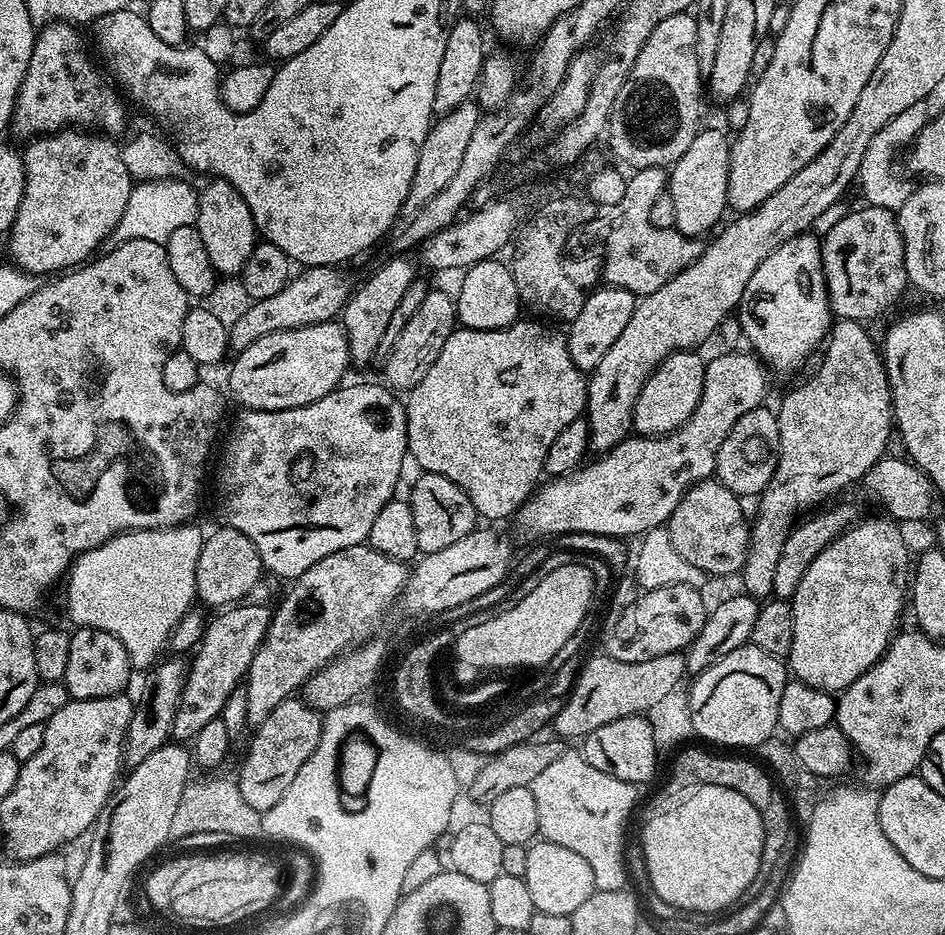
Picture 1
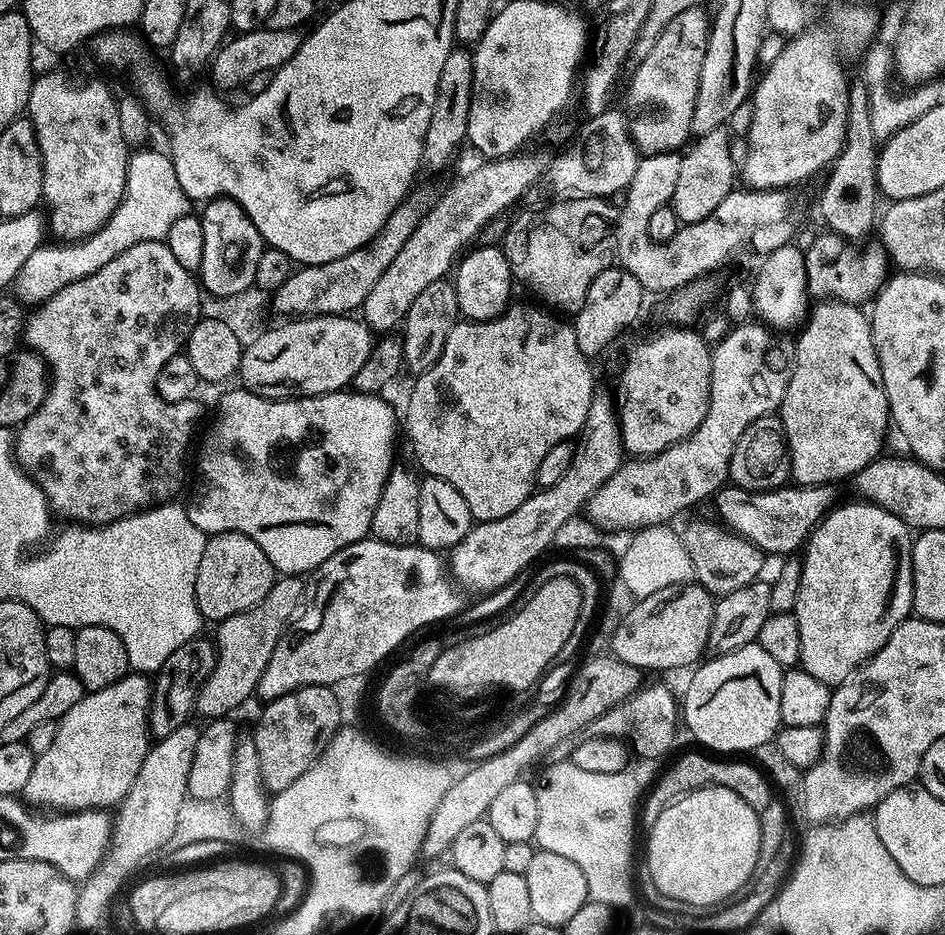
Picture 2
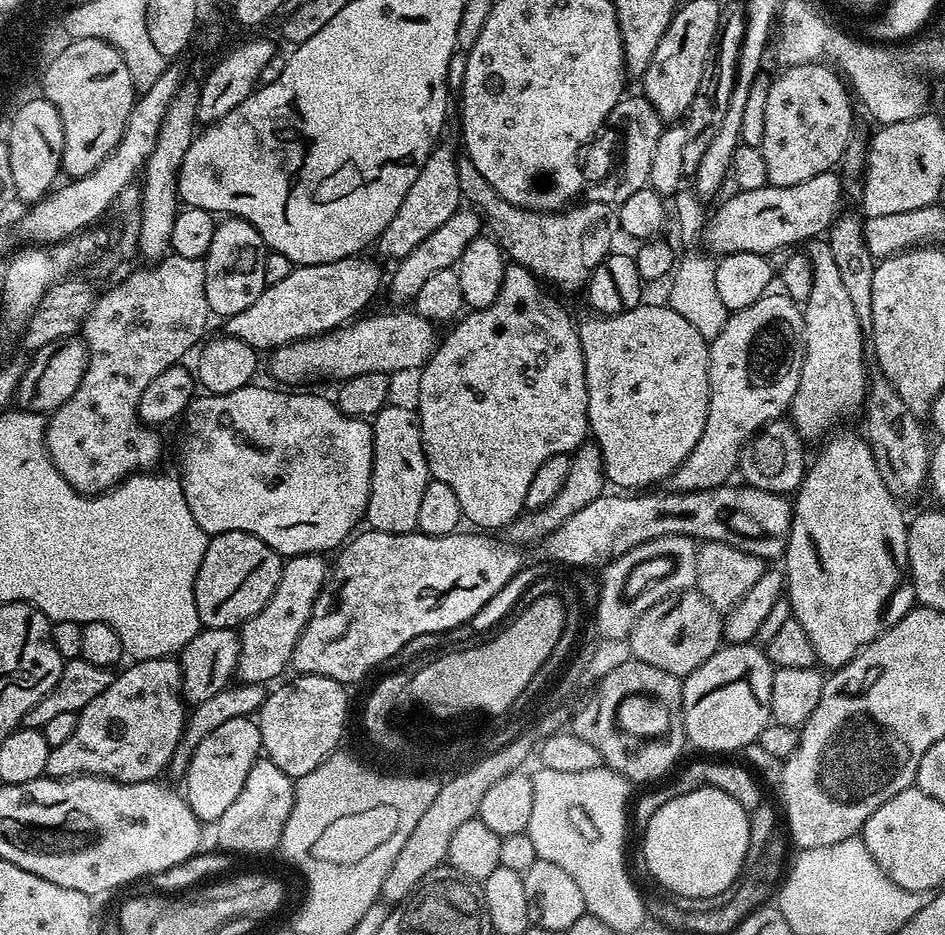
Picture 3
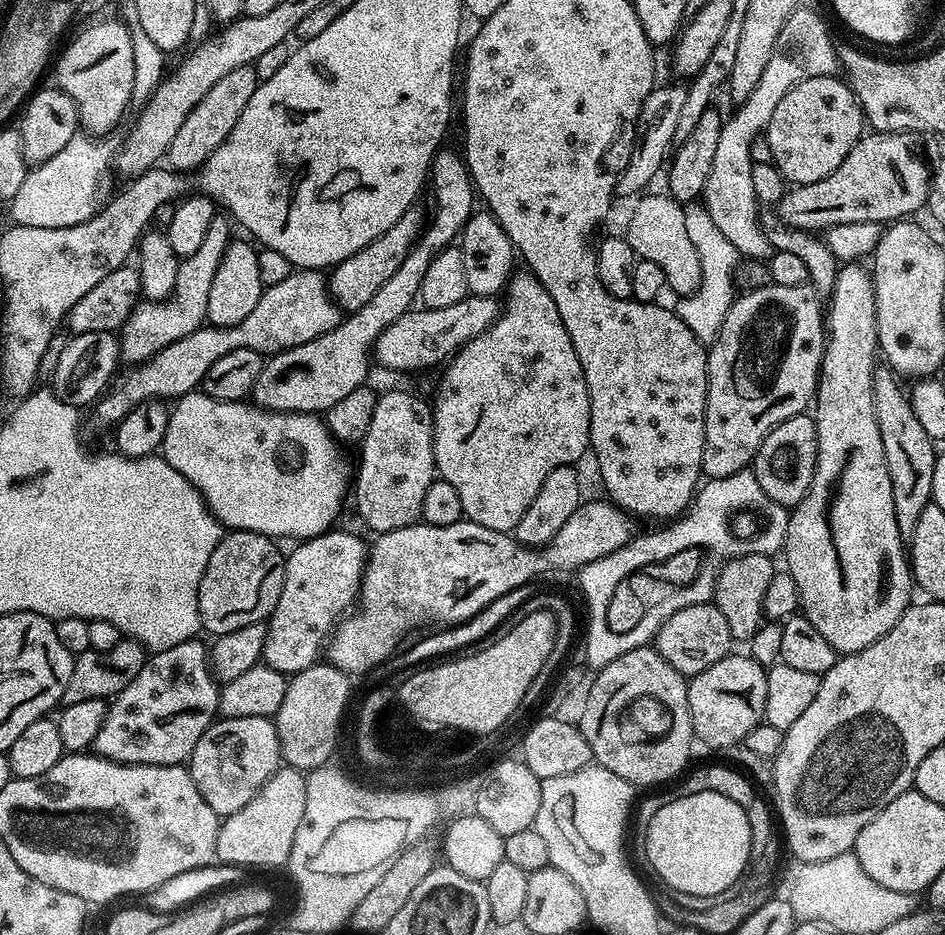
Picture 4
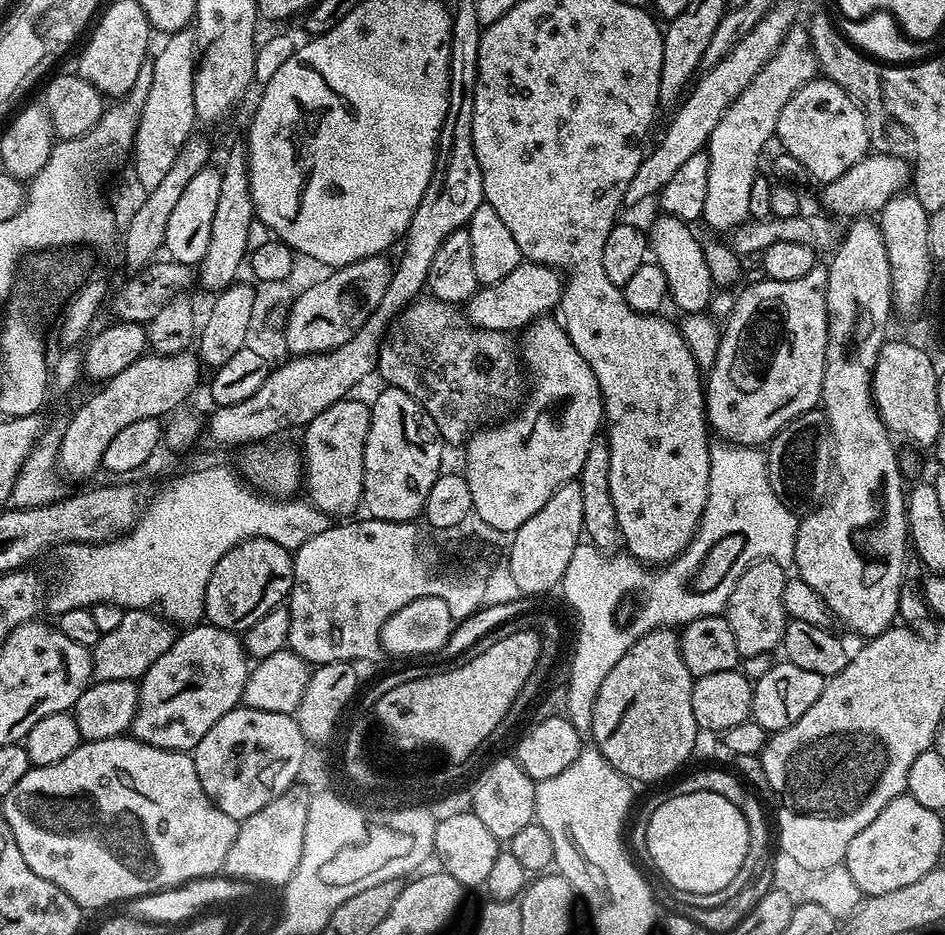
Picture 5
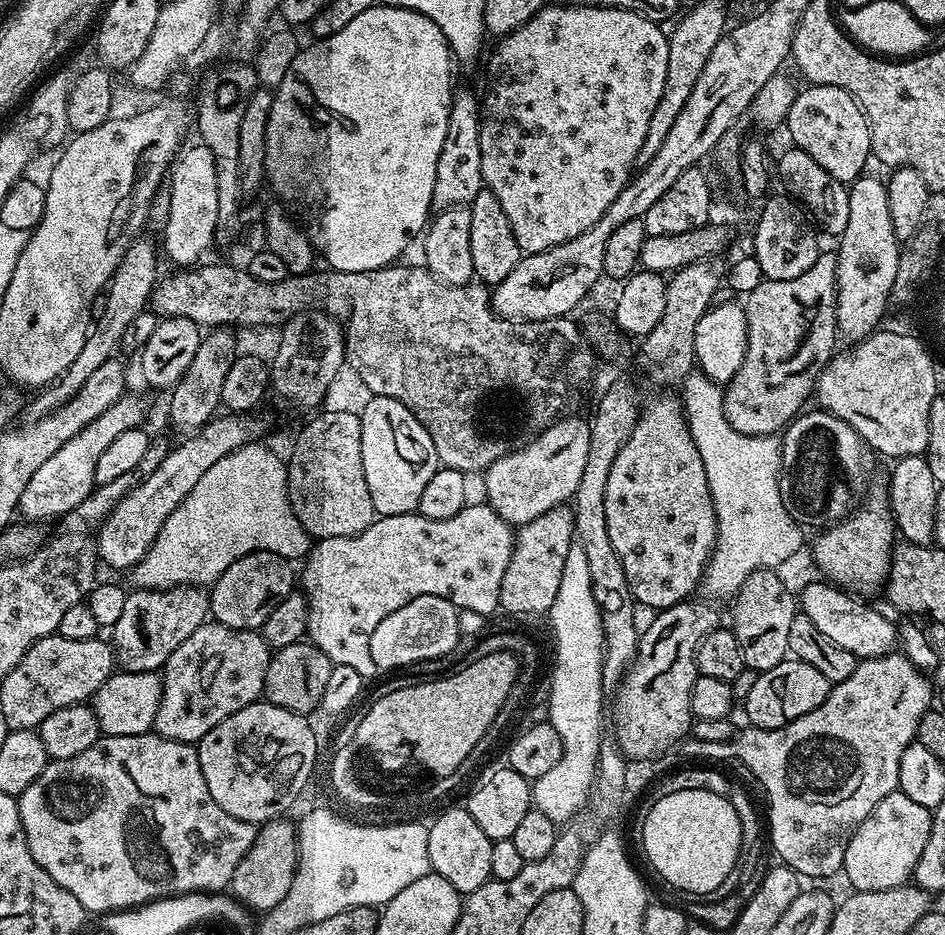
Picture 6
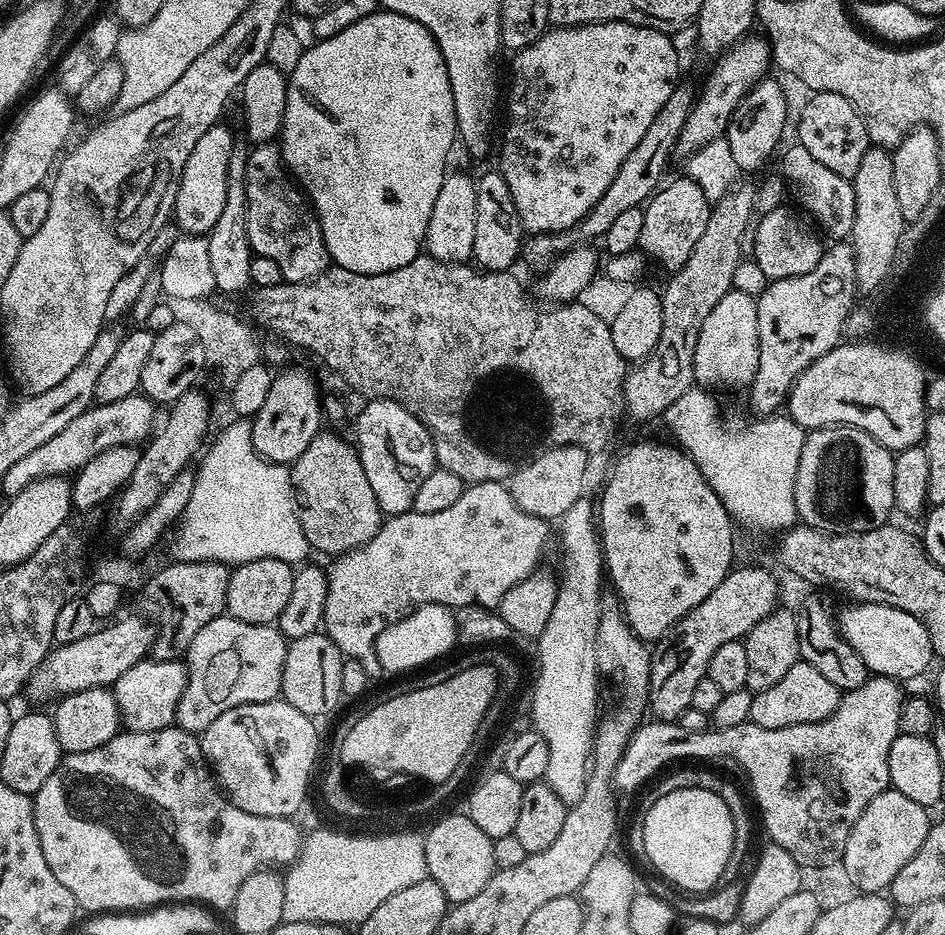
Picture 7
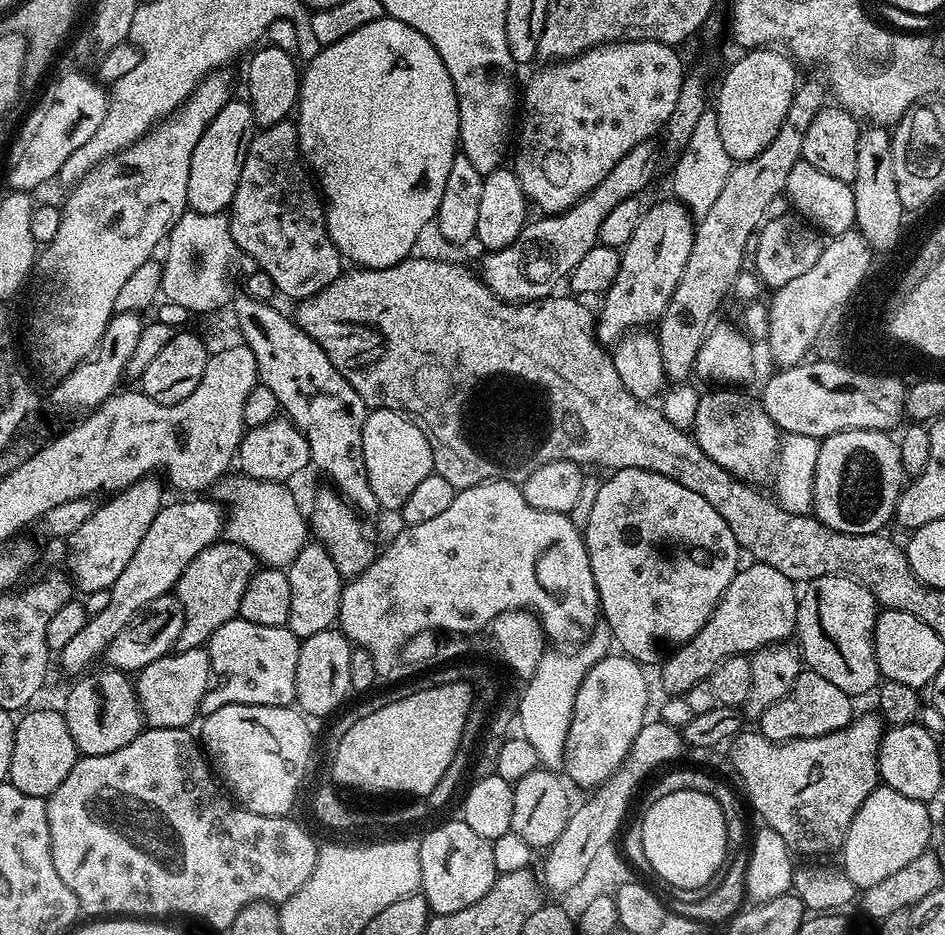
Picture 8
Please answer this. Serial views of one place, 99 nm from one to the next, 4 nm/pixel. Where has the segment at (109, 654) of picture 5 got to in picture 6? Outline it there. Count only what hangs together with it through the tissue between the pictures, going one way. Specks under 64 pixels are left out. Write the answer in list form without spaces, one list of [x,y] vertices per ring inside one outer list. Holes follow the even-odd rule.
[[[203,587],[136,588],[128,592],[122,618],[110,629],[114,660],[125,672],[160,672],[165,662],[210,616],[210,596]]]

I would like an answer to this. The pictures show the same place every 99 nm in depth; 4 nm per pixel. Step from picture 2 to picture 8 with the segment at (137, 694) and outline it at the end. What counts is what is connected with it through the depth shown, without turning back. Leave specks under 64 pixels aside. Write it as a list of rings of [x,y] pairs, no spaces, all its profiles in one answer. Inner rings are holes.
[[[234,619],[218,626],[208,640],[206,651],[212,663],[212,681],[208,693],[202,698],[200,712],[207,714],[222,710],[231,704],[257,704],[258,706],[289,707],[296,699],[294,674],[298,674],[298,650],[301,639],[296,637],[287,626],[258,626],[258,622]]]

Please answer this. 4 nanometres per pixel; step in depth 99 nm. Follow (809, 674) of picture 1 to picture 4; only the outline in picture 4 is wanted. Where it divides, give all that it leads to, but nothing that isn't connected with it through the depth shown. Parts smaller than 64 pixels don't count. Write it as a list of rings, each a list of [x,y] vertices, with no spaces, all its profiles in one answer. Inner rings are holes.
[[[848,262],[839,269],[836,281],[830,293],[830,301],[826,304],[826,343],[824,346],[824,361],[820,364],[820,383],[816,385],[814,397],[814,419],[816,422],[816,465],[814,478],[810,482],[810,490],[806,490],[806,498],[791,509],[788,518],[788,535],[784,538],[783,555],[788,555],[786,571],[794,578],[800,595],[799,611],[810,623],[834,646],[837,654],[857,652],[882,638],[898,618],[908,609],[913,599],[914,581],[906,546],[899,537],[898,523],[894,512],[894,496],[891,494],[890,471],[887,470],[886,457],[882,448],[882,436],[878,430],[878,419],[875,417],[874,386],[872,375],[878,365],[878,345],[876,343],[876,286],[872,282],[871,271],[863,268],[863,263]]]

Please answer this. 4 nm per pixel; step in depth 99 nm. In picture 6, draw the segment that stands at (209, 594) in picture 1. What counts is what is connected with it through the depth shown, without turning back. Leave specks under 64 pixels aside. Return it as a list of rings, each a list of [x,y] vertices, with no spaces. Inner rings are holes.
[[[251,552],[238,558],[238,562],[226,566],[216,583],[211,585],[211,619],[227,628],[259,629],[266,622],[270,610],[294,591],[292,568],[293,565],[277,552]]]

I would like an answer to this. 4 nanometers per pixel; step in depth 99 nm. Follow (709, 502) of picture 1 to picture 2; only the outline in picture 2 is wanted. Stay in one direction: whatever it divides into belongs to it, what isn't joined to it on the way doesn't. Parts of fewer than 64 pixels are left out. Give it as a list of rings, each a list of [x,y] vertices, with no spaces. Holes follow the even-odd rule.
[[[696,520],[684,528],[684,548],[688,551],[690,567],[695,579],[703,584],[713,594],[733,592],[754,583],[764,568],[765,553],[749,543],[736,532],[729,532],[727,528],[708,520]]]

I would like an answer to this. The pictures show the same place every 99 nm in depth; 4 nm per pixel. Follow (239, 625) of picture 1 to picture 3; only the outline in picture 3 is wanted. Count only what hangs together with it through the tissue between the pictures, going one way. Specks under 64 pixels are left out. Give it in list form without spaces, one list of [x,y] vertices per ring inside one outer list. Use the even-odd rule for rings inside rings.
[[[320,554],[287,557],[270,602],[266,602],[266,606],[262,606],[258,614],[240,625],[240,653],[236,676],[243,683],[267,685],[268,680],[279,681],[285,675],[283,672],[289,671],[294,646],[298,646],[298,638],[310,618],[318,594],[324,588],[324,581],[330,575],[329,565],[324,565],[324,560],[325,557]]]

